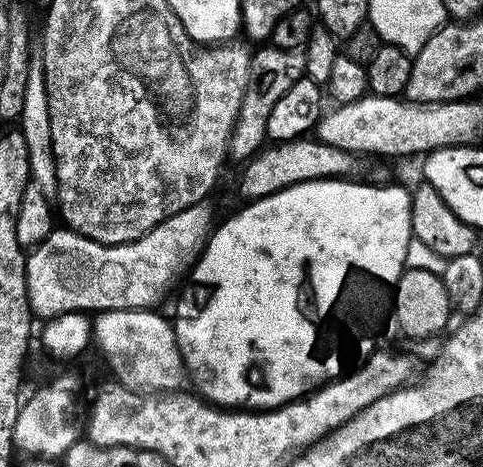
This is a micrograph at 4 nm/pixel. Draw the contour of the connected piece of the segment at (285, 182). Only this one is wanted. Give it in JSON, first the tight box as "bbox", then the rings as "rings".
{"bbox":[239,140,356,199],"rings":[[[318,140],[281,142],[270,148],[256,154],[242,167],[243,179],[239,182],[239,190],[244,194],[244,199],[264,198],[302,182],[316,182],[318,178],[343,180],[350,175],[347,173],[354,168],[356,162],[352,155],[345,153],[341,148],[333,148]]]}

